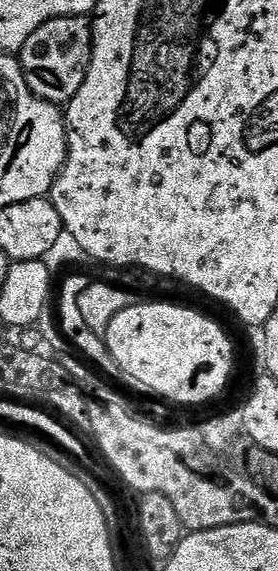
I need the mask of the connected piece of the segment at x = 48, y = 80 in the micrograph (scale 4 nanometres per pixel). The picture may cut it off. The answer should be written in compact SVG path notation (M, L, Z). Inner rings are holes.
M63 16L47 20L31 36L19 51L21 68L36 98L54 104L67 104L83 88L87 68L93 55L93 23L85 16Z

